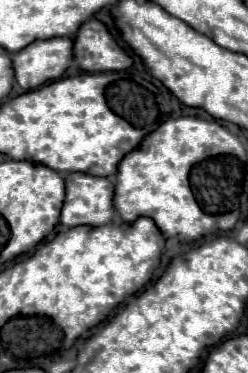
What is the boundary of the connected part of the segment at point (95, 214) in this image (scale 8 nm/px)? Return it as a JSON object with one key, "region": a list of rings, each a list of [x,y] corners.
{"region":[[[82,172],[66,176],[66,200],[60,224],[72,226],[104,226],[114,216],[112,206],[114,184],[108,178],[96,178]]]}

